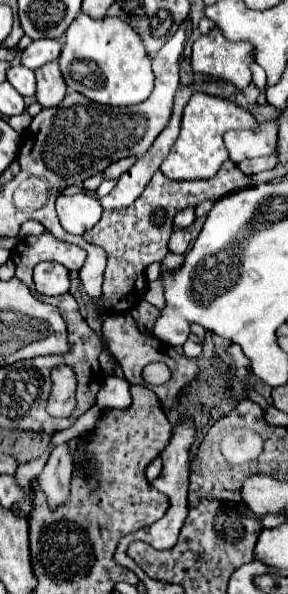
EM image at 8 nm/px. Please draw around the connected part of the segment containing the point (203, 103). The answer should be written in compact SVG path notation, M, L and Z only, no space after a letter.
M193 93L187 101L181 117L181 131L175 139L169 157L163 161L161 171L169 179L177 181L193 181L193 179L209 179L217 175L221 163L227 159L227 149L223 145L223 133L231 129L253 129L257 121L245 109L241 109L235 101L225 97L215 97L207 93Z

